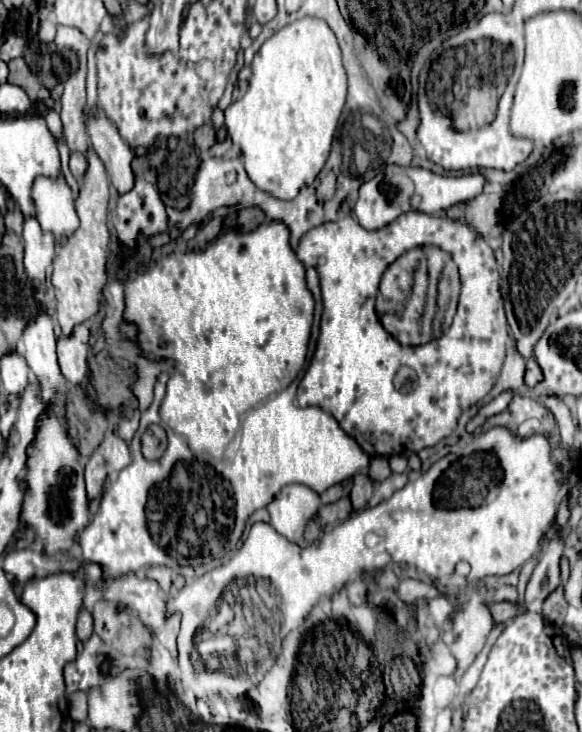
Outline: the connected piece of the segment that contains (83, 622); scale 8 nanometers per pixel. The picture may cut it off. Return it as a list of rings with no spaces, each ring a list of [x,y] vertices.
[[[86,607],[80,609],[78,613],[78,619],[76,619],[76,634],[80,641],[86,641],[90,635],[92,635],[92,615],[88,613]]]

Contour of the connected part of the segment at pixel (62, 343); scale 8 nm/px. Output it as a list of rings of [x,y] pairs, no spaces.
[[[76,325],[70,337],[58,339],[60,369],[70,385],[82,385],[88,371],[86,355],[88,355],[88,327],[86,325]]]

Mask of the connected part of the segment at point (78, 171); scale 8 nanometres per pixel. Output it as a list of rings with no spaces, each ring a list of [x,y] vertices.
[[[72,153],[72,155],[70,155],[70,171],[72,171],[72,175],[74,175],[78,181],[84,177],[86,167],[88,167],[86,155],[82,155],[82,153]]]

